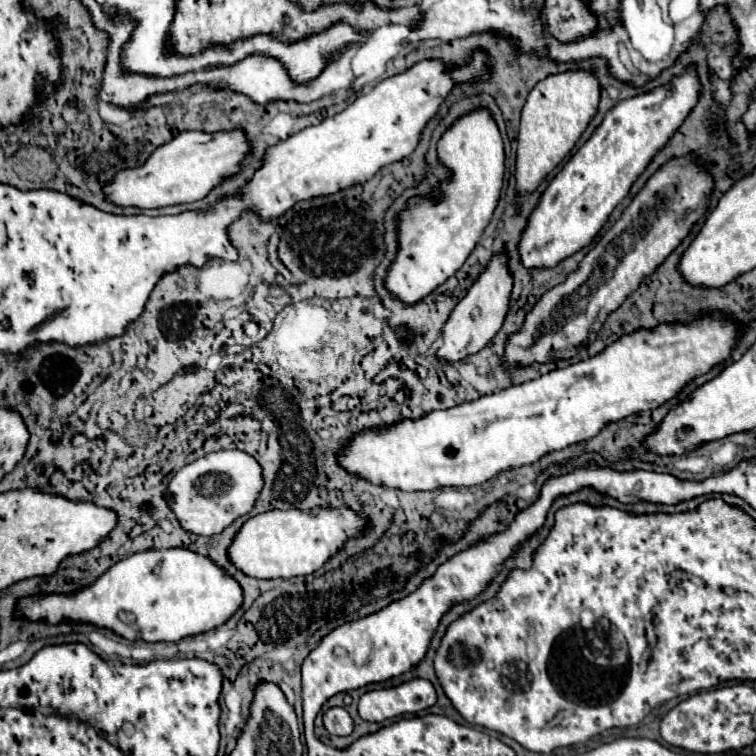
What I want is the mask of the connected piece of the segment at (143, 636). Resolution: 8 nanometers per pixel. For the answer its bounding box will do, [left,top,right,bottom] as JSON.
[20,548,244,642]

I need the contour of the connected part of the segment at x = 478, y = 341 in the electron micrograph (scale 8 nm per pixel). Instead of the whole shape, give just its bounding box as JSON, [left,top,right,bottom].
[434,254,512,364]

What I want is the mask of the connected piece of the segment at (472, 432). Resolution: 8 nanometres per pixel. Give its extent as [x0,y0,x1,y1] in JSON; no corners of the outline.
[340,314,738,492]

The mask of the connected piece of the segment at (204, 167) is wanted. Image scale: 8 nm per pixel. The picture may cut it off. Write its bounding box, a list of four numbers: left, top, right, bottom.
[102,132,248,208]

